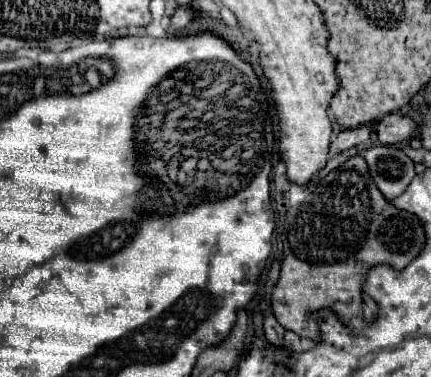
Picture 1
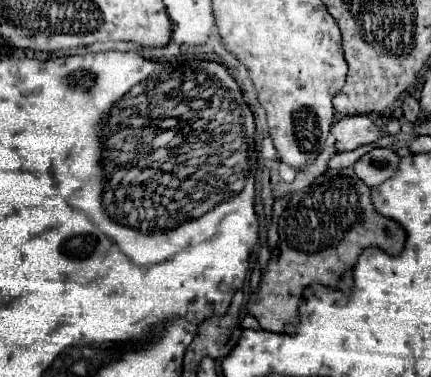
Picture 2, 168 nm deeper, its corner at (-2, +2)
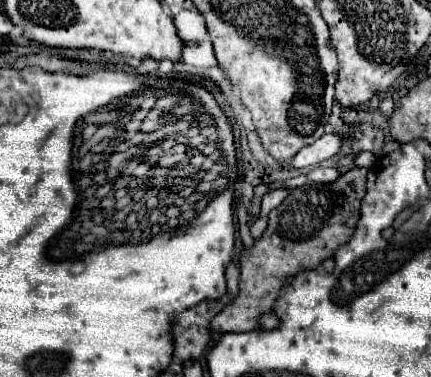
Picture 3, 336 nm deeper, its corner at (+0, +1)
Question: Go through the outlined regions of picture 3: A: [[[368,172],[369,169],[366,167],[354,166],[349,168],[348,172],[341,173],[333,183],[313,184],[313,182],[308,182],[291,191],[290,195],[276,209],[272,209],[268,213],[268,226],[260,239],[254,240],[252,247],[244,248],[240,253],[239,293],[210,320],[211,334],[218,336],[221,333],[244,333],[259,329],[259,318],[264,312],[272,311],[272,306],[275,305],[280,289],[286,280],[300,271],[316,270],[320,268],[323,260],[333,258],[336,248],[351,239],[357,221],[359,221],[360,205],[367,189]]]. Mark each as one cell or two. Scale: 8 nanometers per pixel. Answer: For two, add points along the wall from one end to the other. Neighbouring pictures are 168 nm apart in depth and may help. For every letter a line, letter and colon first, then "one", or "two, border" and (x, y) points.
A: one

